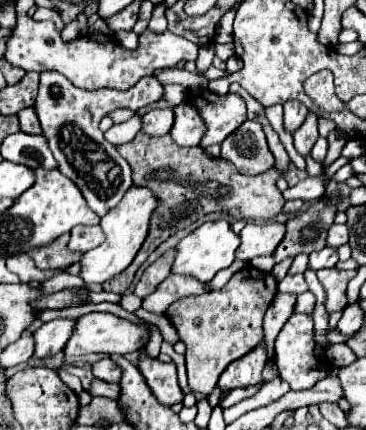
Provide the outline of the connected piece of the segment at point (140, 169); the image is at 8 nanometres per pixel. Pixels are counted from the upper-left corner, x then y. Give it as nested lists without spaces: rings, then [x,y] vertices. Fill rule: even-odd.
[[[139,132],[131,142],[117,146],[117,152],[129,162],[133,170],[133,184],[147,186],[157,196],[159,208],[155,208],[155,212],[151,214],[149,236],[143,242],[141,250],[137,252],[133,264],[123,274],[103,284],[103,290],[123,294],[131,286],[137,268],[161,242],[165,242],[177,230],[195,224],[205,214],[227,212],[235,220],[273,220],[285,204],[283,194],[275,186],[275,182],[281,178],[281,172],[277,168],[269,168],[259,176],[243,176],[235,170],[231,162],[223,158],[209,158],[199,146],[195,148],[177,146],[169,134],[151,138]],[[199,182],[219,182],[219,184],[199,184]]]

